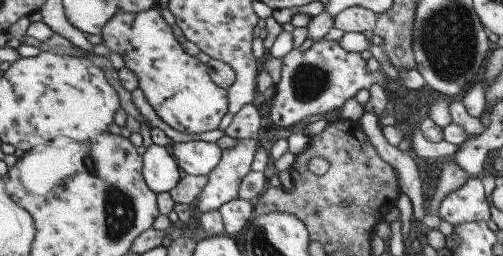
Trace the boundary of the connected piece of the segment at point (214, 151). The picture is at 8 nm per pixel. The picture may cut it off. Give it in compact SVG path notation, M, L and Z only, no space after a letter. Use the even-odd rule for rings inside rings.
M189 141L173 145L176 162L188 175L207 176L220 162L221 151L218 143L205 141Z

